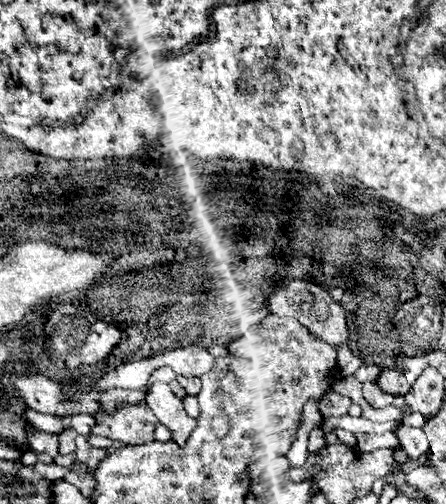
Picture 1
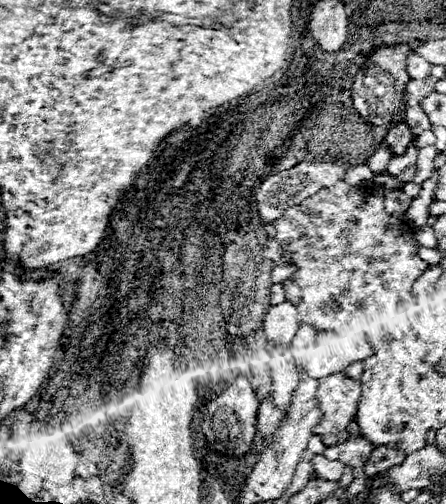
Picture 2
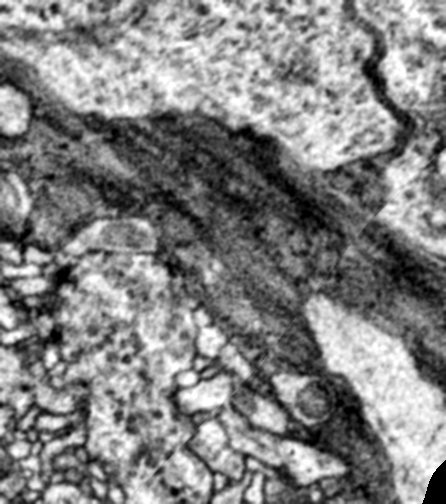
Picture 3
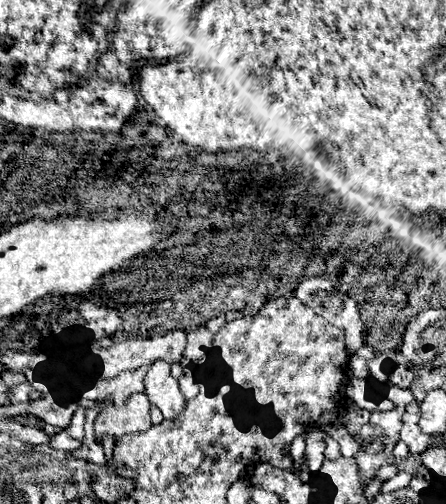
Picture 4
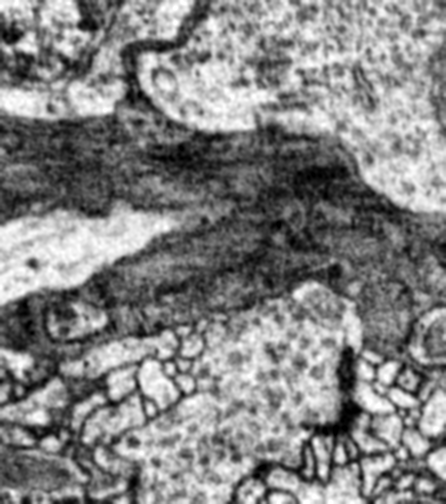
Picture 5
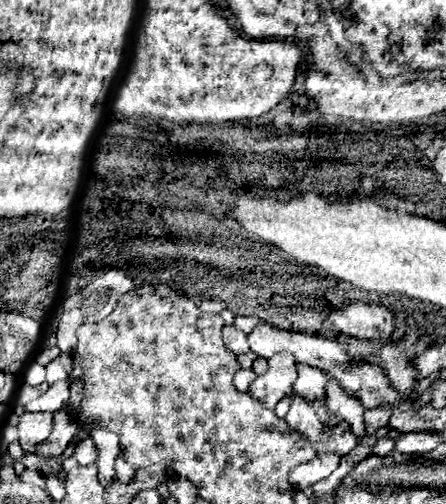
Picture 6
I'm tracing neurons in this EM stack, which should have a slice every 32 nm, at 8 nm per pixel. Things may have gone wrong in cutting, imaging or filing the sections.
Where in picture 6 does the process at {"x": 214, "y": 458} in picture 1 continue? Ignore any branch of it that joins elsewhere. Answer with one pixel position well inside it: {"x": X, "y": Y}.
{"x": 154, "y": 372}

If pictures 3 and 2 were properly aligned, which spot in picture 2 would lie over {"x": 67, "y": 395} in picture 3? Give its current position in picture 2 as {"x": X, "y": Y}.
{"x": 438, "y": 281}

